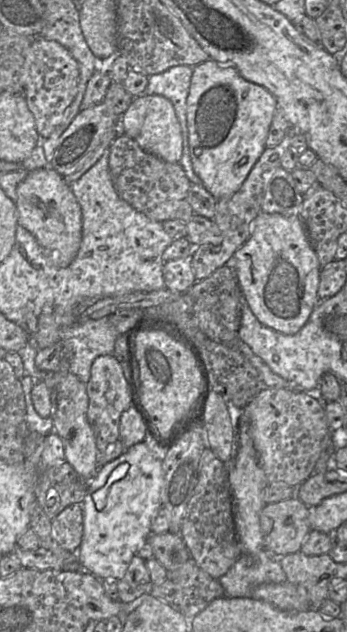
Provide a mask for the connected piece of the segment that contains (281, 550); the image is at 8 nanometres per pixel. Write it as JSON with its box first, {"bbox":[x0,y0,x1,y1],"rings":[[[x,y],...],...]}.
{"bbox":[264,496,311,557],"rings":[[[296,496],[264,508],[272,522],[272,529],[264,539],[264,547],[275,556],[282,557],[300,551],[310,530],[311,508]]]}

